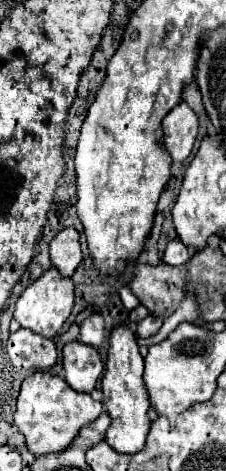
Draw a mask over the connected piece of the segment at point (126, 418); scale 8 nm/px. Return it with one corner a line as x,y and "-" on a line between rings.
115,326
109,338
109,356
105,364
107,372
101,380
103,386
103,404
111,416
111,426
105,434
105,442
121,452
121,454
135,454
145,446
151,420
147,418
149,400
143,386
143,356
139,354
139,346
135,342
133,332
127,326

